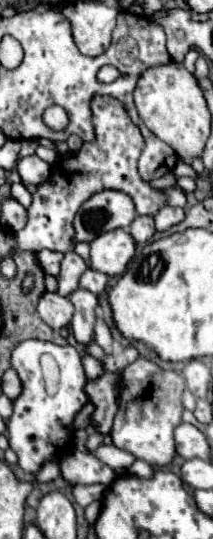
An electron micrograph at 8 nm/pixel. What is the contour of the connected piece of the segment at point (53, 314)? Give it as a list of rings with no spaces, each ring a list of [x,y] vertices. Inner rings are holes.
[[[44,293],[38,303],[38,313],[46,325],[60,331],[62,327],[70,325],[74,307],[68,297],[62,297],[58,293]]]

